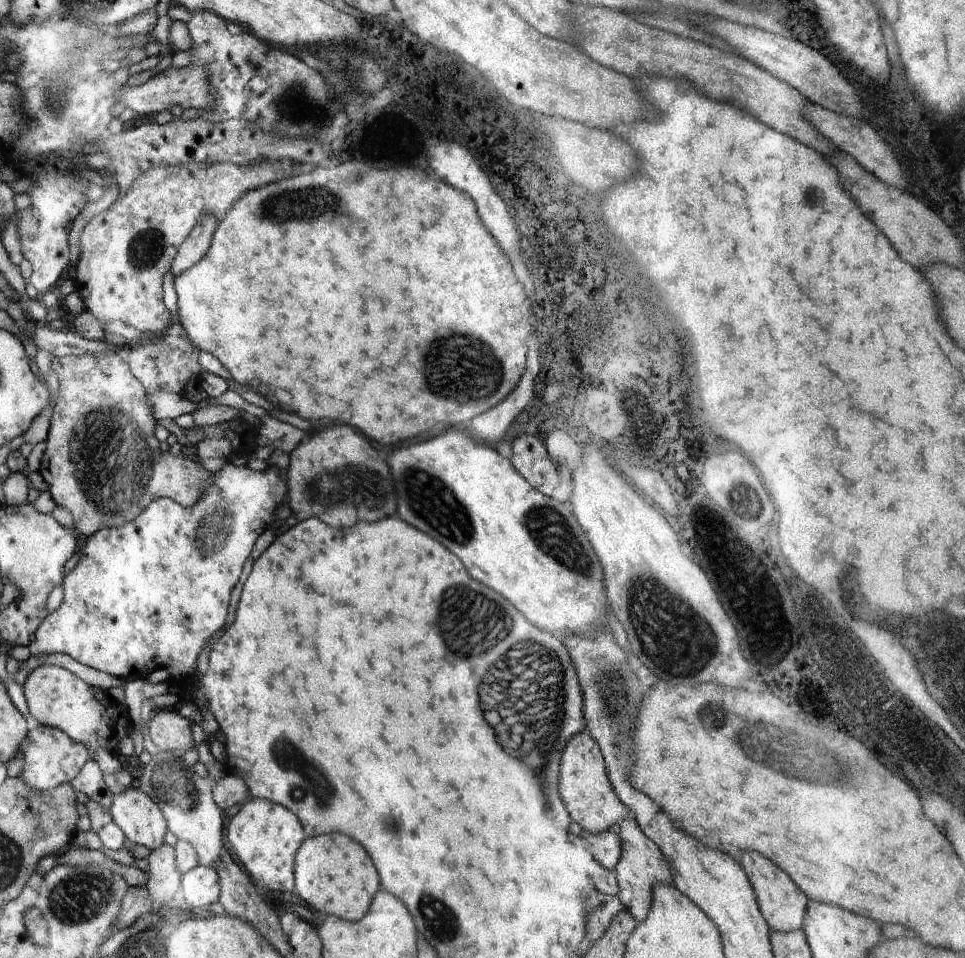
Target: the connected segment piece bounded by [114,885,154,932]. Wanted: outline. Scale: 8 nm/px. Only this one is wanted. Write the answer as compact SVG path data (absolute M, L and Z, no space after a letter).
M145 885L131 886L122 904L114 931L122 931L134 924L144 910L154 911L154 904Z

